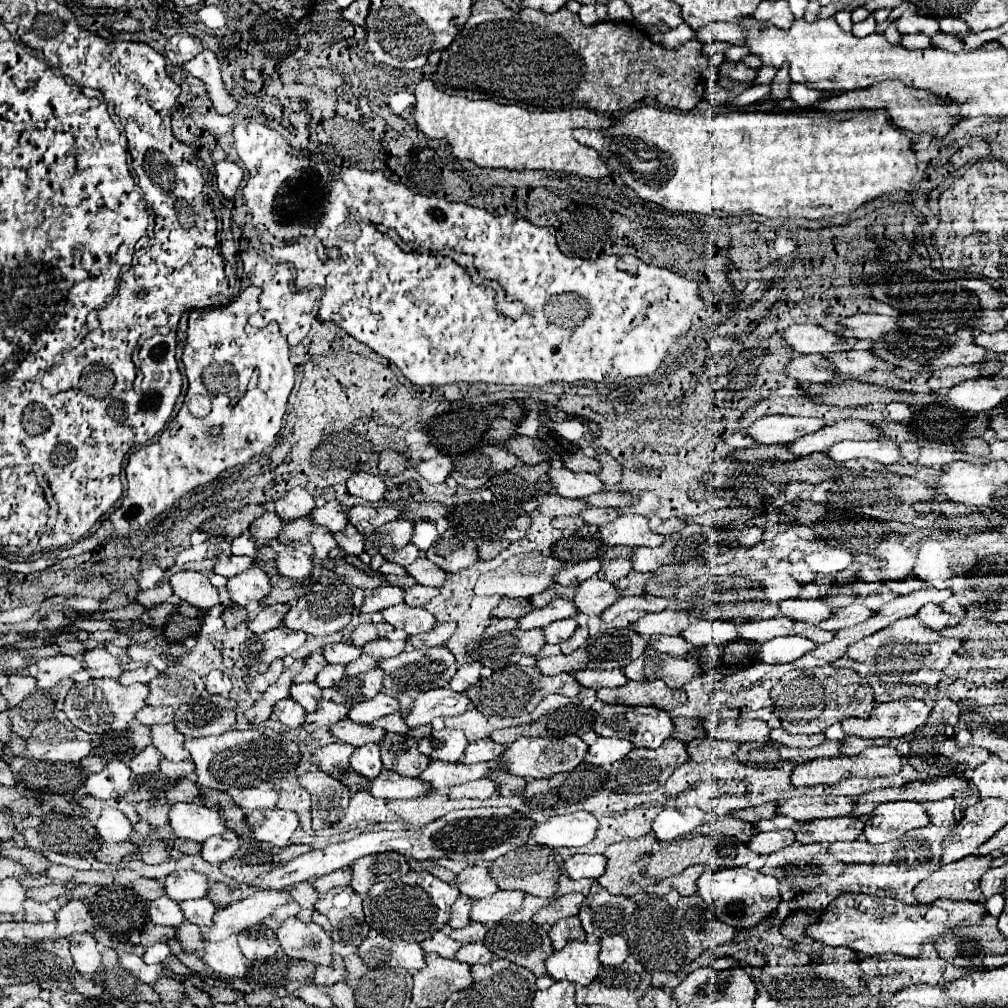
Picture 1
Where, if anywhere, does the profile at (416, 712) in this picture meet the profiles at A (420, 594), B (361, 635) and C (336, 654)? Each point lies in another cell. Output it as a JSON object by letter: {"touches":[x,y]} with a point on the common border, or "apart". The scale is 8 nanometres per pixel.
{"A":"apart","B":"apart","C":"apart"}

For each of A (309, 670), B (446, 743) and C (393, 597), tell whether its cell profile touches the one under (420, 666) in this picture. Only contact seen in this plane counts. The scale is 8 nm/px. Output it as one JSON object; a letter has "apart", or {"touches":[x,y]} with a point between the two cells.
{"A":"apart","B":"apart","C":"apart"}

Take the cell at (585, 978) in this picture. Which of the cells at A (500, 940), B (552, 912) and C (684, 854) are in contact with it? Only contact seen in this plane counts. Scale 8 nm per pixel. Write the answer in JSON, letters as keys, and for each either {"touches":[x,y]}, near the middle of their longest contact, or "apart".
{"A":{"touches":[545,960]},"B":"apart","C":"apart"}

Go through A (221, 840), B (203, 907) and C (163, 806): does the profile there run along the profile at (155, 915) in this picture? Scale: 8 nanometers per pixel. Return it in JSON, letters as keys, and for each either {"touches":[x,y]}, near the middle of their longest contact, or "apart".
{"A":"apart","B":{"touches":[181,911]},"C":"apart"}

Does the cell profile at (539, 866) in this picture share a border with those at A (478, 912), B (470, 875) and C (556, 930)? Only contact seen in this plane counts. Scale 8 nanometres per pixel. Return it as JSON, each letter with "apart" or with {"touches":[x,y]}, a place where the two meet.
{"A":{"touches":[513,890]},"B":{"touches":[493,879]},"C":"apart"}

